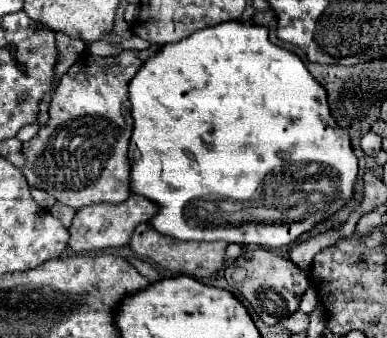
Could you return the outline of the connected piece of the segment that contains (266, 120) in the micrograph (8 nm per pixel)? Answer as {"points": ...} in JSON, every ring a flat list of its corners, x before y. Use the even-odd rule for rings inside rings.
{"points":[[227,22,227,24,197,30,195,34,183,38,181,42,169,42,155,56,147,58,141,64,141,68,137,70,137,74,131,78,129,102,131,102,131,118,133,118,133,134,131,134,131,142,129,142,129,154,127,154,129,162,131,162,131,194,141,194,145,198,151,198,151,202,157,202,159,212,149,220,149,224,163,236,171,236,175,240,207,240,207,242,209,240,225,240,225,242,235,242,235,244,257,244,257,246,265,246,265,248,281,248,281,246,295,242,303,232,313,228,317,222,339,212,339,208,343,208,353,196,353,186,357,180,357,158,351,150,347,132,343,128,335,126,335,120,329,114,327,94,325,94,323,86,319,86,319,82,315,82,311,78,309,70,305,68,305,64,301,62,299,56,269,42,269,30,265,26,247,26,247,24,239,24,239,22],[289,162,309,162,309,164,317,164,323,168,323,170,319,170,319,206,309,208,307,214,303,214,303,212,295,214,295,220,289,220,289,222,287,222,287,216,273,218,273,220,247,218,247,212,239,210,241,202,247,202,255,194,259,194,267,174,281,172,285,168,285,164,289,164]]}

